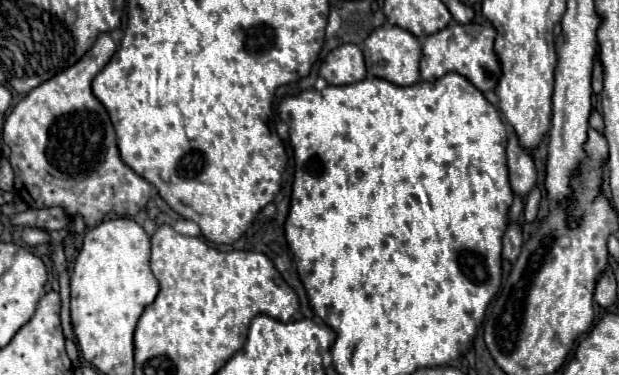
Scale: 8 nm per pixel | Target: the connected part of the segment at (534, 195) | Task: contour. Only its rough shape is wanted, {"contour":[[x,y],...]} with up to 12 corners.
{"contour":[[537,186],[526,197],[524,216],[536,218],[542,192]]}

